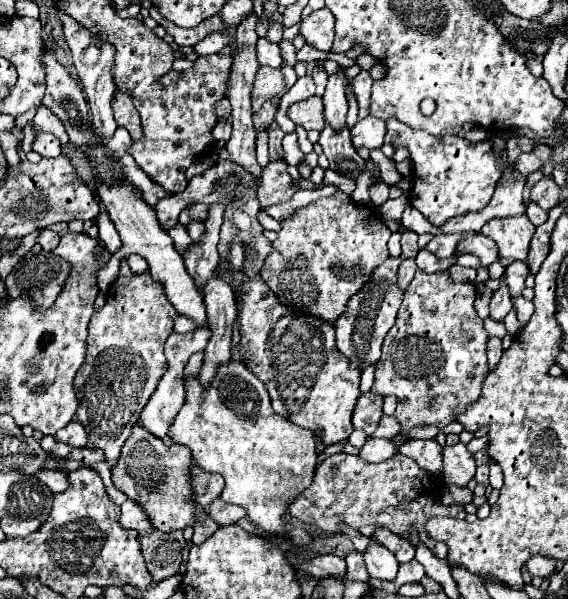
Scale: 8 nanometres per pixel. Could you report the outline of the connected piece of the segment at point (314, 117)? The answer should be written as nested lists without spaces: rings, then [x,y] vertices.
[[[313,95],[313,97],[305,99],[305,101],[293,103],[293,105],[289,107],[289,117],[293,119],[295,125],[305,127],[307,131],[309,131],[309,129],[321,131],[321,129],[325,127],[325,117],[323,117],[321,105],[323,105],[321,97]]]

